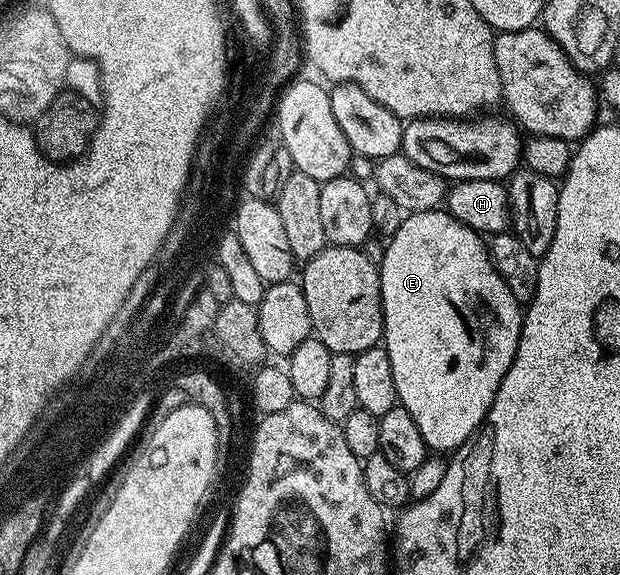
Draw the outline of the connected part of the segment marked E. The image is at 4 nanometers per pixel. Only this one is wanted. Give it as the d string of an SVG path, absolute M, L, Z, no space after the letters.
M446 209L410 212L404 218L401 229L397 229L397 233L393 233L386 240L383 261L378 264L378 269L381 297L383 298L383 338L381 343L389 353L389 365L393 365L393 383L399 398L398 406L405 408L413 417L413 421L417 421L417 429L421 429L421 437L432 452L454 452L456 447L460 447L461 444L472 438L480 425L483 424L483 418L487 416L487 411L497 397L497 389L501 385L505 373L509 373L509 365L513 365L523 328L524 308L513 297L513 293L509 293L509 285L505 285L505 281L497 273L495 262L491 259L491 253L484 236L453 218L451 212Z

